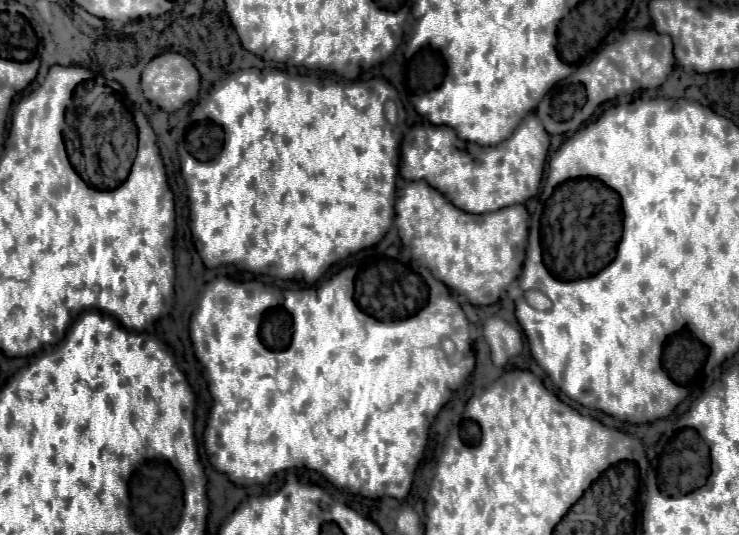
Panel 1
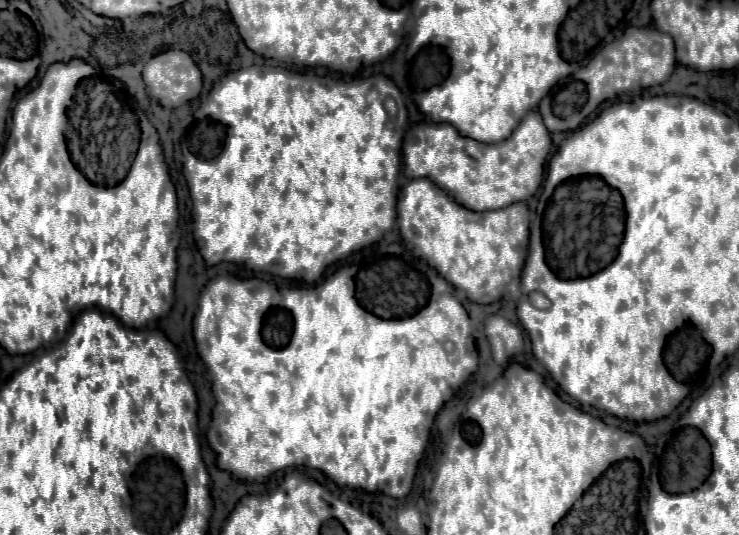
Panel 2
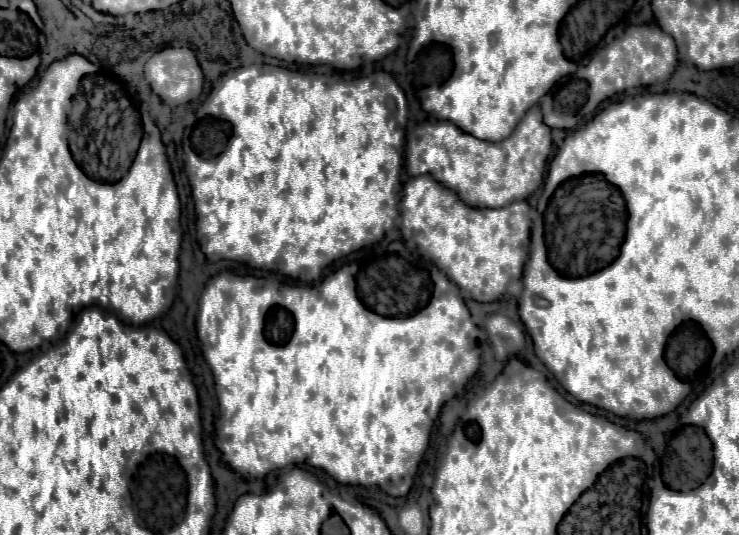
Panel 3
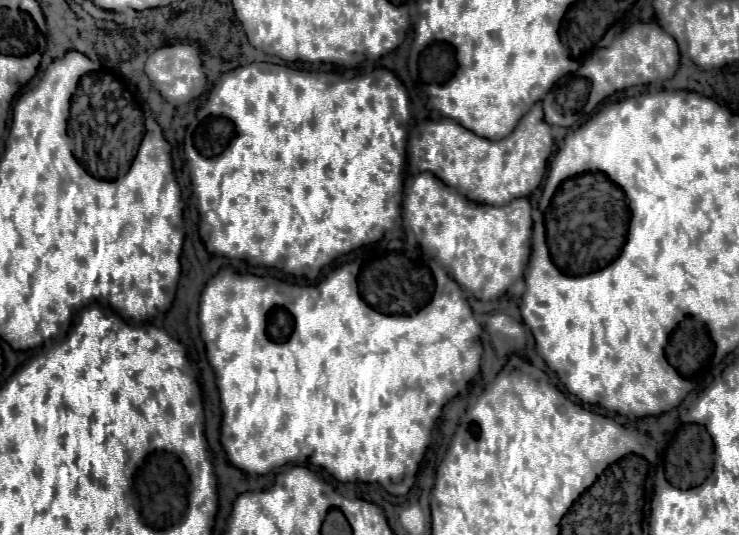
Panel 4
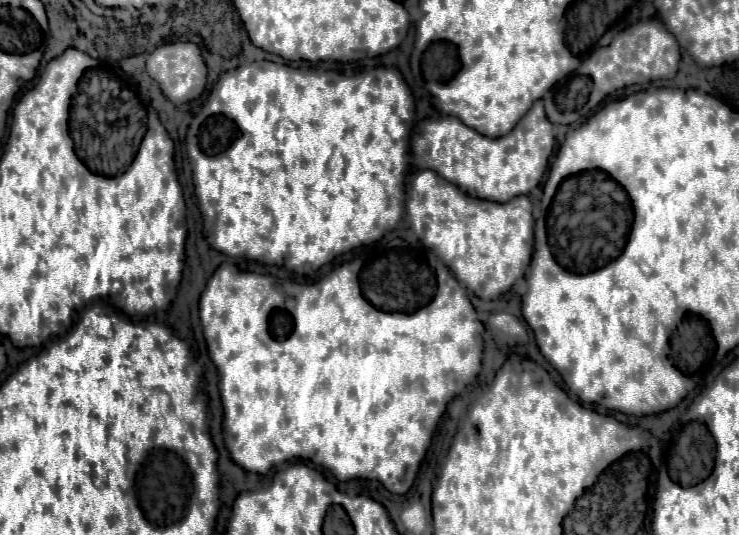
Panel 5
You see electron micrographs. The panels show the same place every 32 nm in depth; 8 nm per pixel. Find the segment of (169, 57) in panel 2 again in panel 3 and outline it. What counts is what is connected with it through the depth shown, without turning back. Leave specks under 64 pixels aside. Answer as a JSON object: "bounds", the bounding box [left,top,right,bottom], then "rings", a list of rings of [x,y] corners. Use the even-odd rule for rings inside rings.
{"bounds":[144,48,204,106],"rings":[[[166,48],[156,52],[144,66],[144,78],[150,84],[152,92],[168,106],[178,106],[200,96],[204,86],[204,74],[198,66],[196,56],[188,48]]]}

